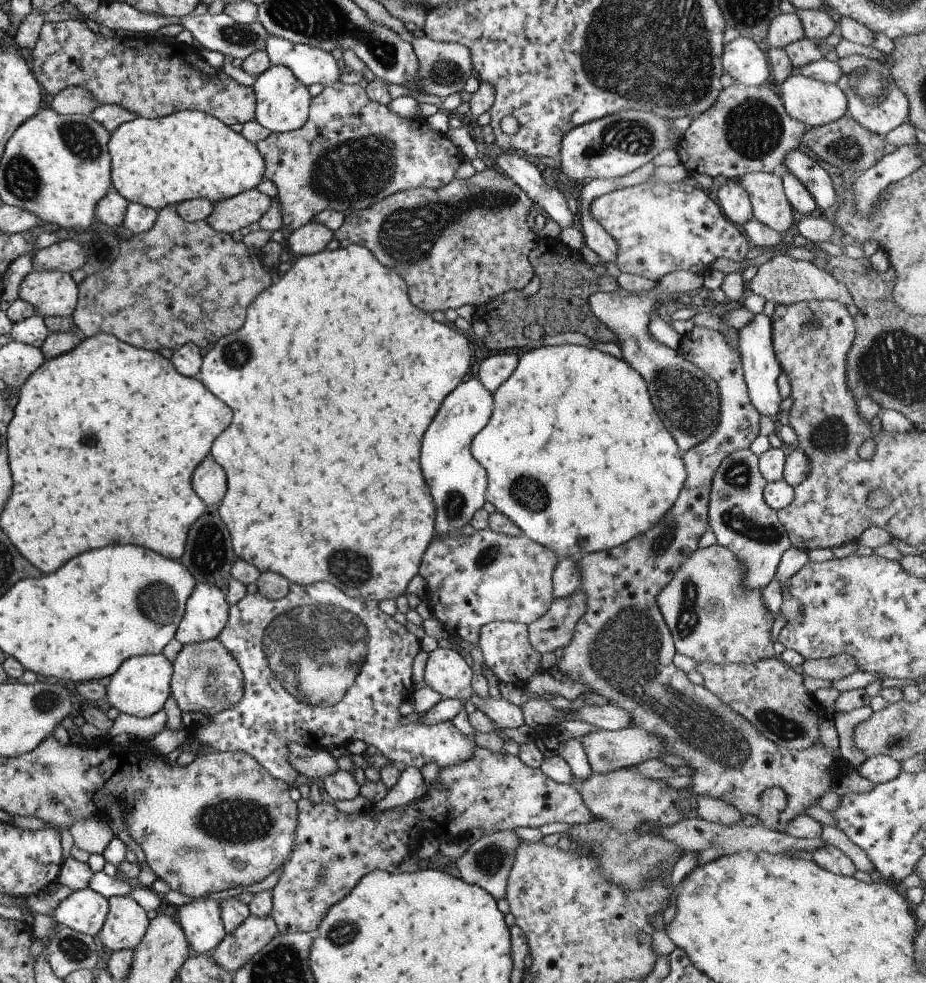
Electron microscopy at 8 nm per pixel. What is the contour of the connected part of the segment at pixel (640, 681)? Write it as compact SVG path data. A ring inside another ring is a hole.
M693 325L692 329L681 337L681 342L679 343L677 352L679 352L679 354L685 360L695 363L697 368L704 370L717 383L720 400L720 419L718 420L718 425L716 426L716 429L703 442L692 446L689 450L686 450L681 454L682 463L684 464L686 472L683 488L679 491L678 497L672 504L672 507L658 520L657 523L655 523L649 530L646 530L643 534L640 534L638 537L629 539L627 542L625 542L625 544L614 546L609 550L582 555L581 558L577 558L581 575L579 589L581 589L586 594L586 609L582 614L582 617L579 618L579 620L576 622L572 634L572 639L563 649L564 654L561 656L561 659L558 661L558 663L555 663L555 668L560 670L563 674L566 674L570 678L570 681L580 682L584 685L587 684L587 686L593 688L597 694L601 694L608 700L612 700L613 706L628 710L632 716L632 726L644 728L648 733L661 737L669 754L672 753L687 760L687 762L689 762L687 766L695 770L694 774L690 776L691 786L685 788L688 792L687 796L690 800L692 800L691 798L694 798L695 795L710 796L711 798L722 800L725 802L725 804L734 806L742 815L751 814L756 816L762 822L762 826L771 828L775 831L783 832L784 824L790 818L793 818L797 815L803 815L803 810L805 810L805 807L817 804L817 799L819 796L829 790L829 786L836 780L834 775L837 770L837 761L835 761L837 759L832 758L829 751L827 752L819 740L816 743L813 743L810 747L800 751L776 745L774 742L771 742L771 740L767 740L767 738L765 738L765 736L763 736L758 730L755 730L749 721L746 721L745 718L739 716L739 714L737 714L734 710L731 710L729 705L721 703L720 700L712 692L709 692L703 685L694 685L691 683L691 681L687 679L685 673L680 671L672 663L672 657L675 654L672 636L655 602L657 593L671 580L671 577L678 569L678 566L681 565L682 562L695 549L699 548L698 538L708 529L708 494L710 493L711 477L713 471L716 469L716 466L719 466L722 458L726 457L730 452L739 449L747 449L749 444L751 444L751 442L753 442L755 437L758 435L757 420L759 418L759 414L757 410L755 410L755 407L751 404L750 398L748 397L737 349L736 351L731 350L731 348L729 348L727 345L726 340L724 340L723 336L721 336L721 334L718 332L707 327ZM773 787L780 788L785 793L787 801L786 807L782 810L781 814L777 816L777 818L775 818L775 814L767 812L767 810L761 806L761 793L764 790Z

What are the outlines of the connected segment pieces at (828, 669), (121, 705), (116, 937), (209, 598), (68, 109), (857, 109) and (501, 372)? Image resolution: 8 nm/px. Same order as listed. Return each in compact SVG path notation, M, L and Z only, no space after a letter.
M835 655L828 659L804 660L801 665L802 676L821 678L821 680L832 680L847 676L858 671L858 665L853 657L849 655Z
M161 653L129 657L109 677L105 687L105 702L119 713L140 719L150 717L163 709L163 704L169 696L171 675L172 663L168 662Z
M110 896L107 902L108 911L96 936L98 945L132 952L147 928L150 914L129 897Z
M196 582L186 600L175 640L183 646L215 639L225 626L230 607L224 596L217 586Z
M72 86L60 90L55 96L46 99L45 104L60 115L90 115L99 105L93 95L82 86Z
M852 55L836 60L841 78L836 85L843 91L847 103L847 114L869 132L882 138L896 126L907 122L908 100L895 86L888 68L862 55Z
M513 352L505 354L493 354L484 358L477 370L479 382L490 392L493 393L511 376L517 366L518 358Z

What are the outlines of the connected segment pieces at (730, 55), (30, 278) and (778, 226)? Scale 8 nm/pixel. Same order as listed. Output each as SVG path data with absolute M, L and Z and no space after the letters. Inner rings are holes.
M739 35L722 45L720 65L737 83L749 86L763 84L769 70L767 60L753 39Z
M29 271L18 288L18 298L28 302L35 314L43 318L69 318L77 297L77 284L69 273L61 271Z
M765 172L747 173L738 178L752 206L752 218L775 232L785 232L793 224L792 208L777 175Z

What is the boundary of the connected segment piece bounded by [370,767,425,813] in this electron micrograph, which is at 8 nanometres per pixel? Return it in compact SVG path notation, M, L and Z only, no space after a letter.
M401 767L400 775L389 789L386 795L371 805L372 813L383 812L390 808L395 808L412 800L421 798L424 795L424 779L420 770L415 767Z

